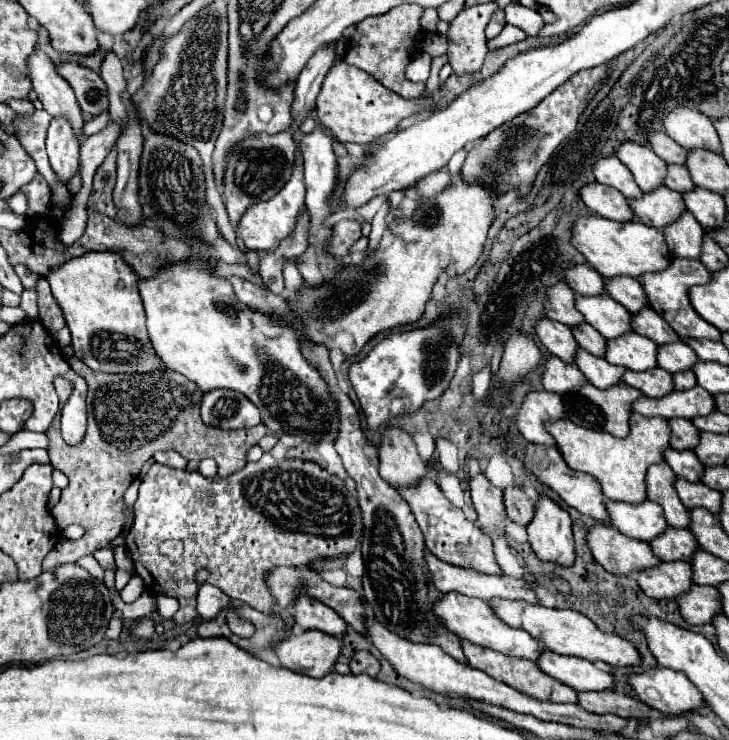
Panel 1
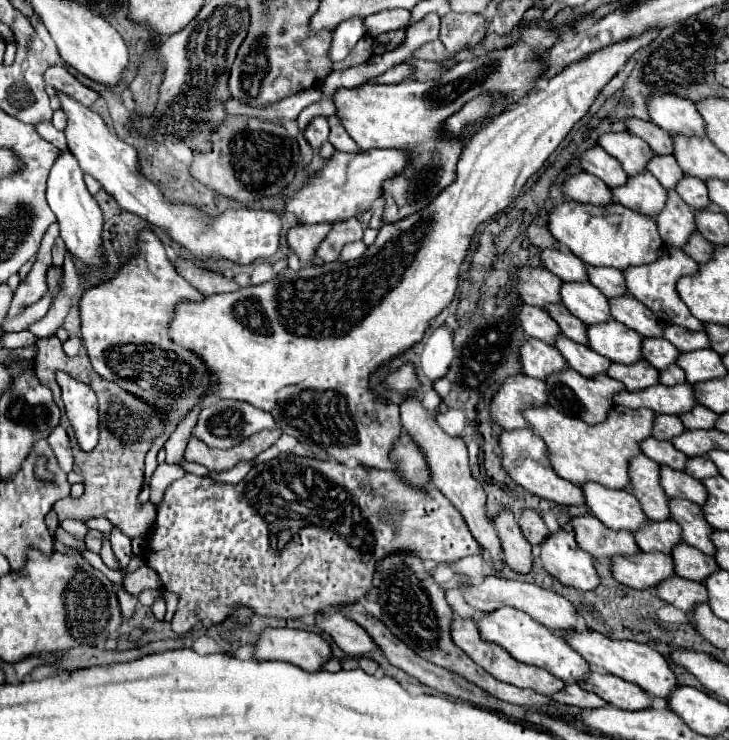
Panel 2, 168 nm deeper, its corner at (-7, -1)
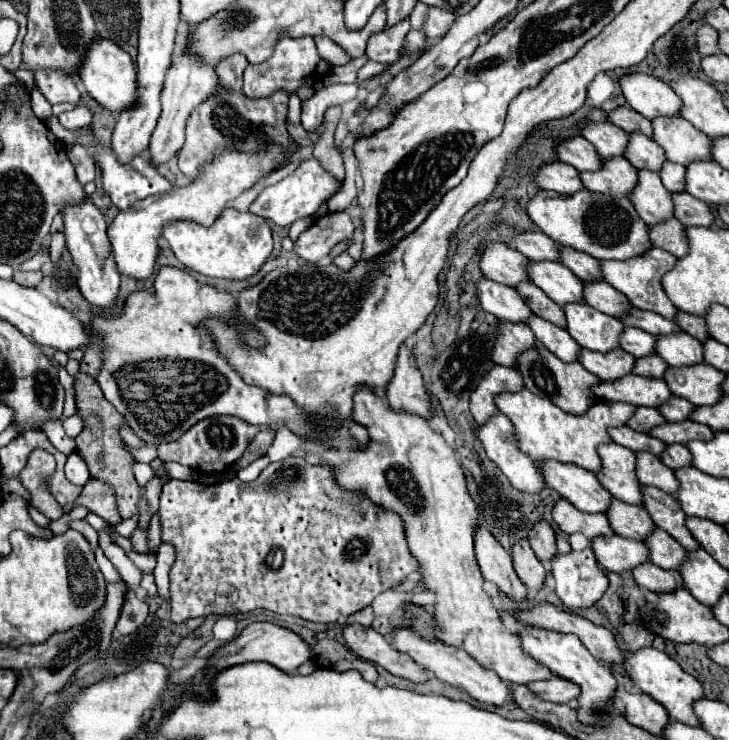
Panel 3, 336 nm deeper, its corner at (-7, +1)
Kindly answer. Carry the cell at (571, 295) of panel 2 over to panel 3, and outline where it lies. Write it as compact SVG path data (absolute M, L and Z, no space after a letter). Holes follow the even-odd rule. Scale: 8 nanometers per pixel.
M531 261L529 277L561 307L569 303L585 303L583 281L577 275L573 275L573 271L569 271L563 263Z

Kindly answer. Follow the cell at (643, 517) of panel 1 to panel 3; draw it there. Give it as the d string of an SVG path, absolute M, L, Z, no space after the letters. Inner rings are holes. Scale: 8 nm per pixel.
M547 461L539 465L543 469L547 487L561 493L569 503L585 513L605 513L605 507L613 503L613 495L597 483L597 475L577 465Z

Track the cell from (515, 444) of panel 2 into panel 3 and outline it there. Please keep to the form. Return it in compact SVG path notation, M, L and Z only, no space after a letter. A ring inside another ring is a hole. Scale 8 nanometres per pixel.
M493 415L479 429L479 439L483 441L487 457L505 473L515 489L525 493L537 493L545 489L545 479L539 465L517 447L513 423L509 423L505 415Z

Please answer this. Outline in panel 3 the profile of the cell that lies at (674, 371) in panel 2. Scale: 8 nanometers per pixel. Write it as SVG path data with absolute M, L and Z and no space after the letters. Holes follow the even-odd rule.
M649 355L649 357L637 359L633 373L635 373L635 375L643 375L643 377L663 379L663 375L665 375L667 369L669 369L669 365L667 365L659 355Z

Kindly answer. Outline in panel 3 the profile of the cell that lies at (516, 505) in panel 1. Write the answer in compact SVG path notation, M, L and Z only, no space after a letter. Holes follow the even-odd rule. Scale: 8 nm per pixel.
M545 519L541 523L537 523L537 527L533 527L533 531L529 531L529 543L531 543L531 549L535 551L535 555L539 557L539 561L549 561L557 553L555 533Z

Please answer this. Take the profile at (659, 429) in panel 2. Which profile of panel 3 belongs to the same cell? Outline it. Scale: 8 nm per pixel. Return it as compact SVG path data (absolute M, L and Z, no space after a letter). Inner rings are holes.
M637 407L637 413L633 415L633 419L629 421L629 427L641 433L649 433L653 427L663 425L667 419L663 419L661 411L653 409L653 407Z

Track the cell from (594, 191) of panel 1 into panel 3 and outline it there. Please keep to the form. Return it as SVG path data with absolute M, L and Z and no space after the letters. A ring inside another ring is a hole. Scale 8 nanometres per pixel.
M561 161L551 163L551 165L543 165L535 173L535 183L541 189L551 189L561 195L573 195L583 189L579 171L575 167L569 167L567 163L561 163Z

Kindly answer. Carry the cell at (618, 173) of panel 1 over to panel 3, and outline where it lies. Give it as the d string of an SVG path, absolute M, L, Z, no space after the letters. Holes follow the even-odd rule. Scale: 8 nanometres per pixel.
M581 135L559 143L557 155L563 163L573 165L579 171L597 171L597 167L601 167L601 157L597 155L597 149Z

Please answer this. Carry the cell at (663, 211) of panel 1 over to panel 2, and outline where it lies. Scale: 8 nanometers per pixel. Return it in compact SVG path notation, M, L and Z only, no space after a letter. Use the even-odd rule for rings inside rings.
M641 171L637 175L631 175L625 185L611 187L611 195L613 201L619 201L633 211L655 217L655 213L659 213L661 205L665 203L667 191L649 171Z

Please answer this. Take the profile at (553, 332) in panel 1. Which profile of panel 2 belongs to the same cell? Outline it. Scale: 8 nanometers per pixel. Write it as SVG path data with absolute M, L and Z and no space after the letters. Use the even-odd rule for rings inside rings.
M525 303L515 305L513 309L521 321L523 331L529 337L535 337L535 339L541 339L541 341L547 341L553 345L553 337L557 337L561 331L557 331L557 323L545 313L545 309L531 307Z

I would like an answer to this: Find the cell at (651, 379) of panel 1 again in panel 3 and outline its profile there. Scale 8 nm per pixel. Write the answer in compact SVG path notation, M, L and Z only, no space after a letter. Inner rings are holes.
M623 349L611 351L607 355L595 353L595 351L581 351L579 361L587 371L597 375L601 381L617 381L617 379L633 373L635 357Z

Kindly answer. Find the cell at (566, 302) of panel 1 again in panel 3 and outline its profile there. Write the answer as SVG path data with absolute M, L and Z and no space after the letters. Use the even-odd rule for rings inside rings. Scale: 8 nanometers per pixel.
M487 243L481 257L481 271L487 279L493 279L507 287L517 287L523 281L531 281L527 275L529 259L517 249L503 243Z

